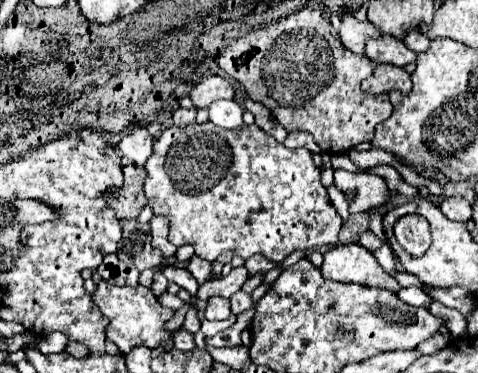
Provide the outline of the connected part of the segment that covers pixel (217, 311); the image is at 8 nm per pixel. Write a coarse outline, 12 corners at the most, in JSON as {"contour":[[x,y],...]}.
{"contour":[[211,296],[205,318],[227,320],[229,298]]}

